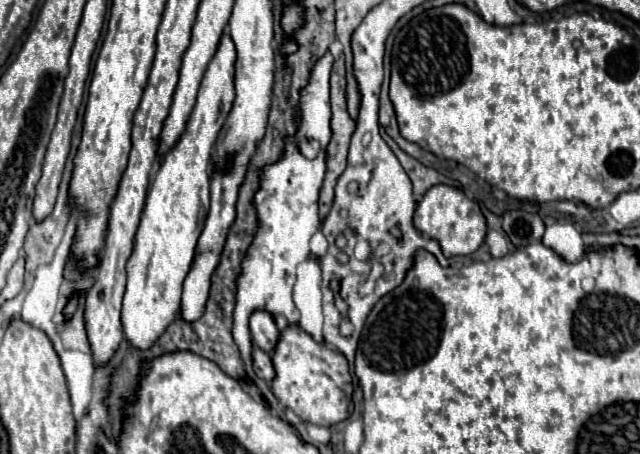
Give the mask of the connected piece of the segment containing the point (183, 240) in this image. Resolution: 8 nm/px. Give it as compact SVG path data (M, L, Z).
M223 36L203 76L197 104L185 134L165 154L159 174L149 186L135 248L127 262L127 292L123 298L121 326L129 344L147 350L167 330L179 312L181 286L195 256L195 246L209 212L209 162L217 134L233 104L235 46Z

